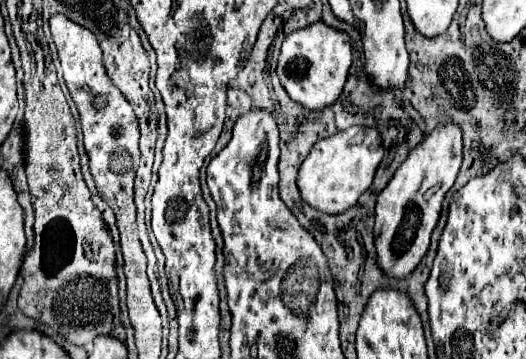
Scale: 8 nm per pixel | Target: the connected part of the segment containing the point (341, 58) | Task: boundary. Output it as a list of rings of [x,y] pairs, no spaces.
[[[319,20],[311,26],[291,32],[283,40],[277,62],[277,74],[283,88],[295,102],[303,104],[309,110],[323,110],[327,106],[333,106],[335,100],[341,96],[351,62],[353,54],[349,34],[335,30],[327,26],[323,20]]]

